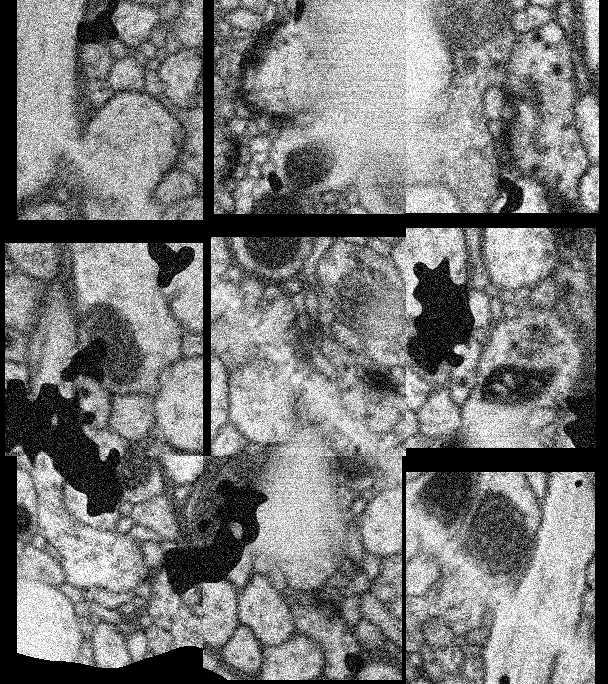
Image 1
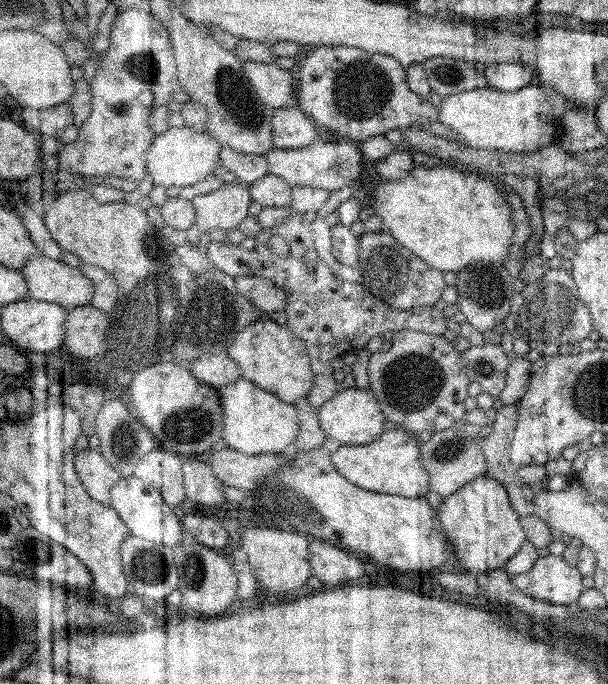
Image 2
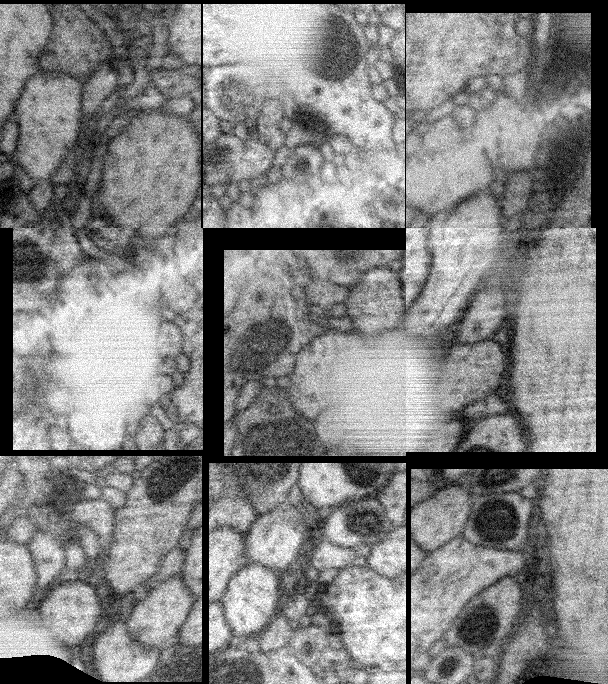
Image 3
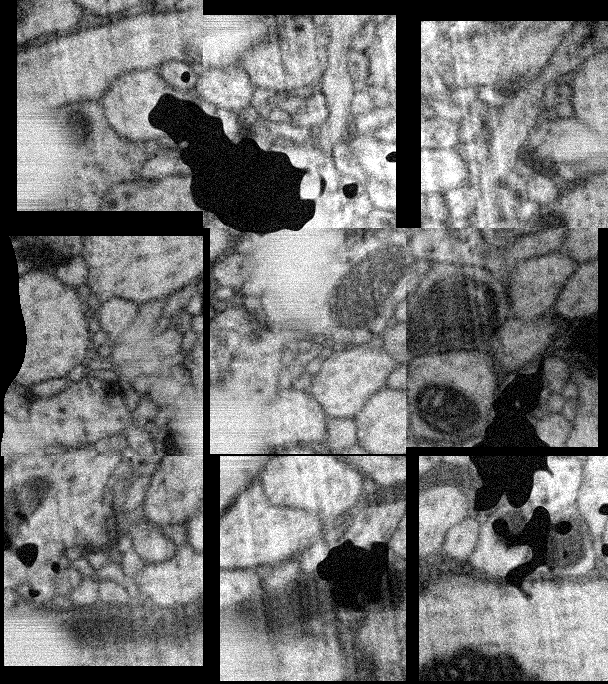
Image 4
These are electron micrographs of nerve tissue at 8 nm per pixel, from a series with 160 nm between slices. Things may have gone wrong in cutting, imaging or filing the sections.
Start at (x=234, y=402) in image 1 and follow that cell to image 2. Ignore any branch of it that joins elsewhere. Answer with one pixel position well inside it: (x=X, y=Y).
(x=270, y=355)

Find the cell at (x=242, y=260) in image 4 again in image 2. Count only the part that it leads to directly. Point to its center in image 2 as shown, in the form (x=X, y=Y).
(x=399, y=279)

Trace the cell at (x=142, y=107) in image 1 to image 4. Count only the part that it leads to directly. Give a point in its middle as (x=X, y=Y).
(x=186, y=477)

